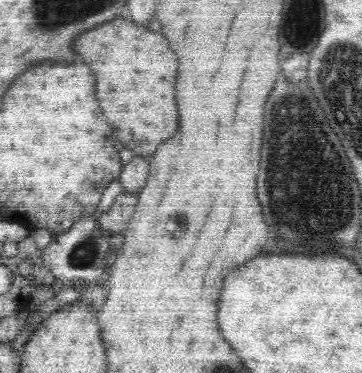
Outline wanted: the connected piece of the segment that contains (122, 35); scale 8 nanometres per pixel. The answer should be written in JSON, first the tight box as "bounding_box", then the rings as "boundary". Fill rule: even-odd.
{"bounding_box":[74,18,178,156],"boundary":[[[116,18],[78,36],[74,48],[96,76],[96,98],[104,116],[114,126],[116,144],[129,148],[135,155],[152,156],[158,144],[178,130],[174,100],[178,60],[168,48],[168,40],[132,20]],[[108,102],[116,104],[108,106]]]}

